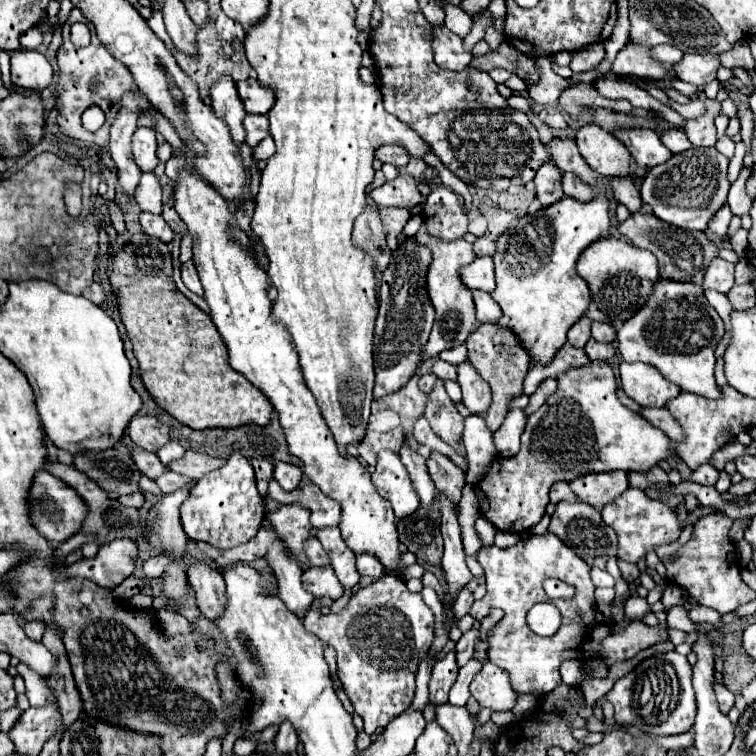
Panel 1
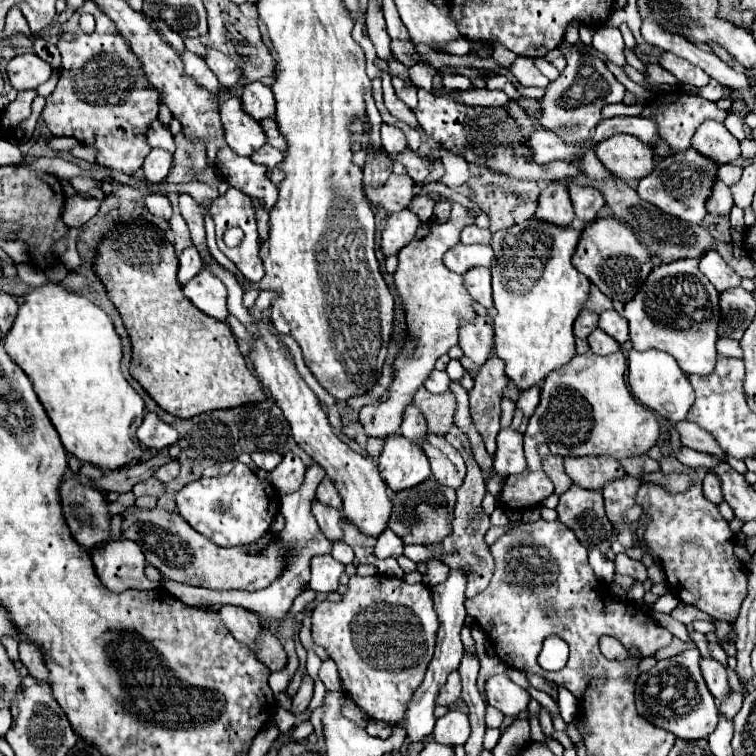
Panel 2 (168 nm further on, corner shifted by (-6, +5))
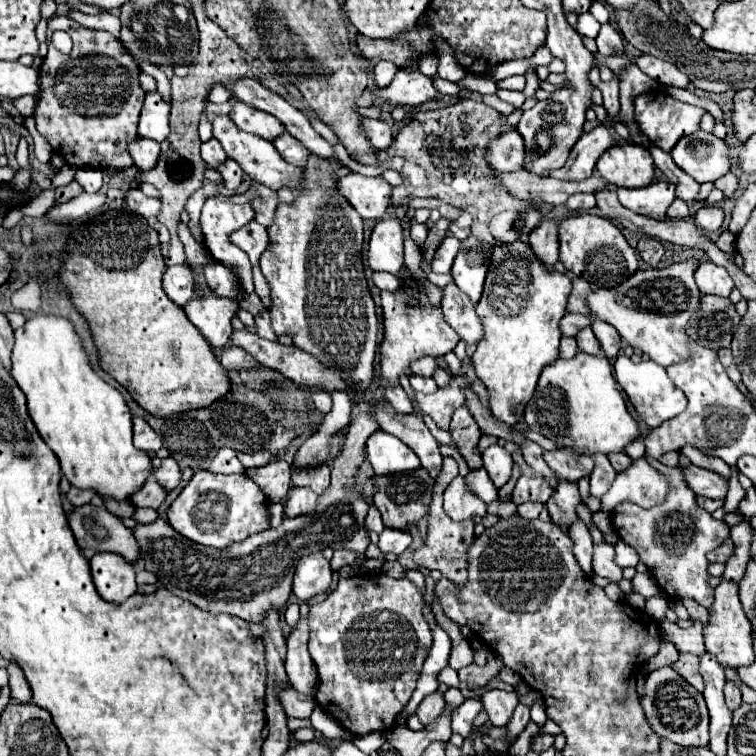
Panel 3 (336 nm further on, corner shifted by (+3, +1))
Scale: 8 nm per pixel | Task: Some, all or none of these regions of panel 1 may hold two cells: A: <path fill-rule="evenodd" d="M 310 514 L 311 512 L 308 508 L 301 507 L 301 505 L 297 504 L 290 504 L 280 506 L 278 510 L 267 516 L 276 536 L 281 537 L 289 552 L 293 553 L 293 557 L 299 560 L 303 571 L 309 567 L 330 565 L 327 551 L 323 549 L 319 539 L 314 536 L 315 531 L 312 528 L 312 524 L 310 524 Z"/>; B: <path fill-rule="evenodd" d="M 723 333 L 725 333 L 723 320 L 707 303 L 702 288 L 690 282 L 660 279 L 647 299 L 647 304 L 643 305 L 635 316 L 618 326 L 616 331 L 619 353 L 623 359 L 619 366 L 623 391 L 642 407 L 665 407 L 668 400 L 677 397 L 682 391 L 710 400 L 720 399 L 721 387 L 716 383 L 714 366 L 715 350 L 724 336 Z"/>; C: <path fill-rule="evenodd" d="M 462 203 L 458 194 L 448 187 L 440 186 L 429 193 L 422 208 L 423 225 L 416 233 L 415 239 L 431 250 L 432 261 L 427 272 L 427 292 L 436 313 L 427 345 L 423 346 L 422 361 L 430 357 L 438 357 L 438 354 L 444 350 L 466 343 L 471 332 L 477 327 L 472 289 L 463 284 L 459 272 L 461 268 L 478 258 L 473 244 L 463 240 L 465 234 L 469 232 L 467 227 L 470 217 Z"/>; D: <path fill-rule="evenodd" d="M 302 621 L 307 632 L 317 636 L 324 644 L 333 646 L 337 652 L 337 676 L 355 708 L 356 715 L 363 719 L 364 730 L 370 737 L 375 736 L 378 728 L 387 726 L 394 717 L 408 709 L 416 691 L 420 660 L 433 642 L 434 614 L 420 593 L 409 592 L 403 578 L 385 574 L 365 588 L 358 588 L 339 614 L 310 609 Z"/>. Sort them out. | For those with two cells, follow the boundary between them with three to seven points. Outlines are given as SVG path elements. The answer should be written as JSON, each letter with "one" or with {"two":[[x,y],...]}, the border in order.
{"A":{"two":[[313,534],[310,534],[303,543],[304,554],[310,566]]},"B":{"two":[[623,361],[643,361],[649,363],[681,391]]},"C":{"two":[[423,224],[423,228],[434,237],[447,241],[454,239],[462,240]]},"D":"one"}

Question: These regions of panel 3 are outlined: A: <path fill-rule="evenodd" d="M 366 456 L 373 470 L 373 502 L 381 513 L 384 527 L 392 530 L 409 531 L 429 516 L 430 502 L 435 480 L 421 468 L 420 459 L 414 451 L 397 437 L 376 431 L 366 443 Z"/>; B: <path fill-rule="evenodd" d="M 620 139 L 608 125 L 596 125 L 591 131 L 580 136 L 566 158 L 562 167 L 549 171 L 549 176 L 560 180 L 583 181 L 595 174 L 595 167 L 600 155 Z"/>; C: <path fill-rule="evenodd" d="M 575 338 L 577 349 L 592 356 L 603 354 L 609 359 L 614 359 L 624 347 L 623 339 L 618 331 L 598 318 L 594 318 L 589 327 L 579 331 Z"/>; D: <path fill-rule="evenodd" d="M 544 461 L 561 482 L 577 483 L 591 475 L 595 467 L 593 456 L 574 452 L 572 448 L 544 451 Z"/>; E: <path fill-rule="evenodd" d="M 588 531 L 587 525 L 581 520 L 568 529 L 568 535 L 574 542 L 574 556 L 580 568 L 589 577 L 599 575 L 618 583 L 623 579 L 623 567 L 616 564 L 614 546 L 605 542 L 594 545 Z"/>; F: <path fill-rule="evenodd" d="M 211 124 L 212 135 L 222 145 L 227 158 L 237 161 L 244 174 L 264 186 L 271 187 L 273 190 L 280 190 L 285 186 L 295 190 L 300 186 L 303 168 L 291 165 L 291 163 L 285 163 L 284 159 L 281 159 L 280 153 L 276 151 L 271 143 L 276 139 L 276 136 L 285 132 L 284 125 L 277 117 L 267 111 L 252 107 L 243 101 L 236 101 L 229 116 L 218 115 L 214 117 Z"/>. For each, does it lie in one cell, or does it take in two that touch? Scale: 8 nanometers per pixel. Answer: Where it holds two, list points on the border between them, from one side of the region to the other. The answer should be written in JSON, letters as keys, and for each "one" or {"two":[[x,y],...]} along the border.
{"A":{"two":[[420,469],[408,470],[405,473],[392,473],[380,477],[374,476]]},"B":"one","C":{"two":[[590,326],[597,340],[603,353]]},"D":"one","E":{"two":[[595,545],[592,550],[591,559],[593,574]]},"F":{"two":[[229,115],[229,118],[241,130],[257,134],[270,142]]}}

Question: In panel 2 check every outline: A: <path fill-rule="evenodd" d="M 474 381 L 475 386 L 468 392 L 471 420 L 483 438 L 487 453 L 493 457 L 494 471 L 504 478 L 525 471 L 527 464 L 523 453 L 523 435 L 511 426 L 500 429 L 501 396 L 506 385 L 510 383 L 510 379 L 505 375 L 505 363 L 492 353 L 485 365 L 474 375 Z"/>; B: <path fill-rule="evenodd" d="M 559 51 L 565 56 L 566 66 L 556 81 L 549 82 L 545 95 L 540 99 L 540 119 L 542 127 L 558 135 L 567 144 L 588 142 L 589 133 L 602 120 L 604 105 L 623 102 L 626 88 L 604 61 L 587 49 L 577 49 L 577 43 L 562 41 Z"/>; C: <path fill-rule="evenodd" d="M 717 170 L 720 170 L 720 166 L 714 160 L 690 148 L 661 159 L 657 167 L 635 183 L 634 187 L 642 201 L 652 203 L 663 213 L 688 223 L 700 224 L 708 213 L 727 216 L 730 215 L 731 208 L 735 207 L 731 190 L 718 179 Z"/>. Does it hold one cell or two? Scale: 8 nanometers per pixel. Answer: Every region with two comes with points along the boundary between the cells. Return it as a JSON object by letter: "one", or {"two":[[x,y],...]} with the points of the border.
{"A":{"two":[[500,429],[495,437],[493,457]]},"B":"one","C":{"two":[[717,179],[712,183],[710,192],[704,201],[704,207],[708,212]]}}

